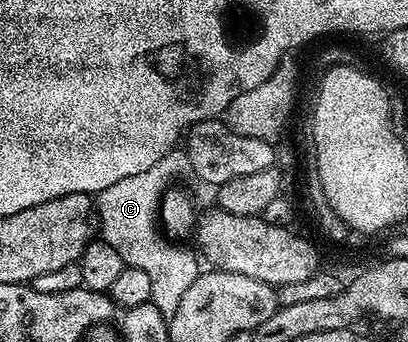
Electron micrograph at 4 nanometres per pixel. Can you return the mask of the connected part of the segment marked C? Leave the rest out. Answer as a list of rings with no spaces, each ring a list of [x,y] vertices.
[[[184,151],[168,152],[151,170],[143,174],[131,174],[131,178],[119,178],[107,190],[96,193],[95,220],[99,225],[100,239],[106,240],[123,258],[126,266],[145,271],[151,278],[151,302],[166,314],[172,314],[179,306],[183,294],[199,274],[199,256],[192,247],[180,248],[180,243],[170,242],[159,227],[161,200],[170,191],[177,175],[193,176],[193,168]]]

